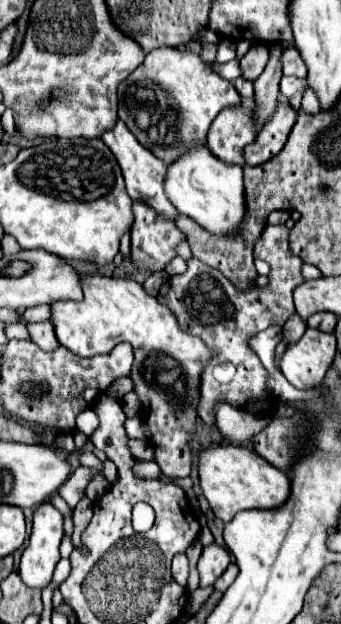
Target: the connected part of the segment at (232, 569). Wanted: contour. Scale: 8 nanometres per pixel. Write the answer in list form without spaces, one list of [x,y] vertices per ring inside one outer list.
[[[229,564],[229,568],[221,574],[221,578],[213,584],[213,588],[215,590],[219,590],[219,592],[225,592],[231,584],[233,584],[233,580],[237,578],[237,572],[239,572],[239,568],[235,566],[235,564]]]

